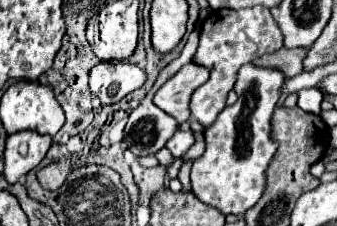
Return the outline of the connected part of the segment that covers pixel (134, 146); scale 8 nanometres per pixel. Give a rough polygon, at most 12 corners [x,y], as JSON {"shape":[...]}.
{"shape":[[158,83],[130,113],[128,147],[140,157],[158,153],[178,123],[152,103]]}

